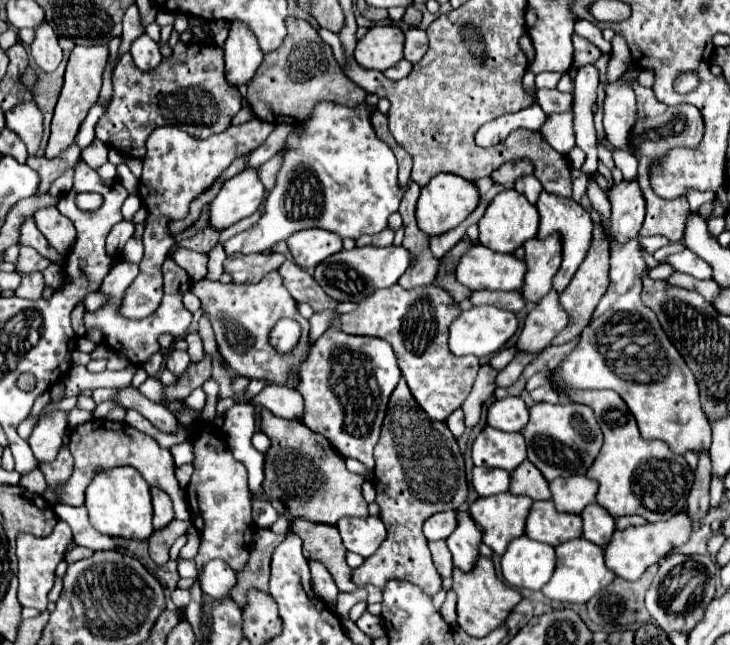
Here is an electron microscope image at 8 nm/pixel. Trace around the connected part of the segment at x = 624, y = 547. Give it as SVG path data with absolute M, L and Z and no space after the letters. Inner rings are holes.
M686 511L678 513L676 517L670 517L664 523L646 523L640 527L628 527L624 531L614 531L608 547L604 549L606 567L614 575L618 575L626 581L636 581L648 565L656 563L660 557L664 557L674 547L684 545L688 541L688 535L690 535L690 519L688 519Z

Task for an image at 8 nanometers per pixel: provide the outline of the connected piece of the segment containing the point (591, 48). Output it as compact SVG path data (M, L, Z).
M578 35L572 41L574 41L574 63L572 63L574 69L580 69L584 65L592 65L600 59L600 55L602 55L600 49L596 45L592 45L590 41L586 41Z

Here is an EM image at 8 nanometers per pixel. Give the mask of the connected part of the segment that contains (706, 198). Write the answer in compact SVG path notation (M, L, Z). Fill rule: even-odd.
M688 193L688 203L690 203L690 209L696 213L704 203L710 203L714 199L712 193Z

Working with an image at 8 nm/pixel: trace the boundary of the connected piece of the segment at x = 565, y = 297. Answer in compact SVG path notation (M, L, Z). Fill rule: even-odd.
M594 221L594 231L592 231L592 241L590 241L590 249L586 253L586 259L582 261L582 265L578 267L576 275L572 277L570 285L564 289L562 297L560 297L560 303L564 307L564 311L568 313L570 321L568 321L568 327L562 329L552 345L562 345L562 343L568 343L572 341L576 335L582 333L582 329L588 325L590 317L592 317L592 311L596 309L600 297L606 293L608 289L608 271L610 271L610 263L608 263L608 241L604 239L604 229L598 221Z

